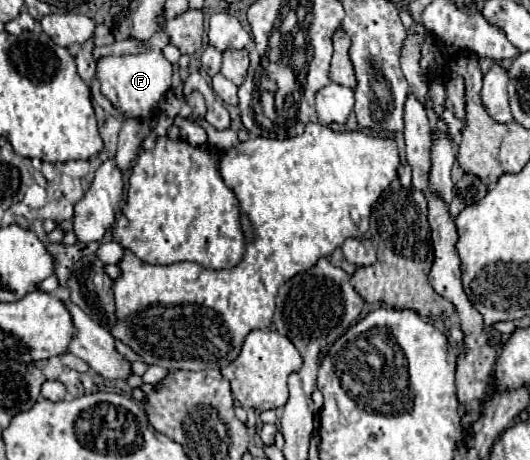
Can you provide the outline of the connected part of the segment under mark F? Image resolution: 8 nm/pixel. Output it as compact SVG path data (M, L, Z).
M165 27L157 29L155 35L145 41L145 51L137 55L113 55L113 57L103 57L97 63L97 79L101 85L101 93L113 103L113 107L127 117L137 117L137 119L151 119L157 111L159 99L167 93L171 87L171 75L173 75L173 65L165 59L163 47L169 43L169 35L165 33Z

